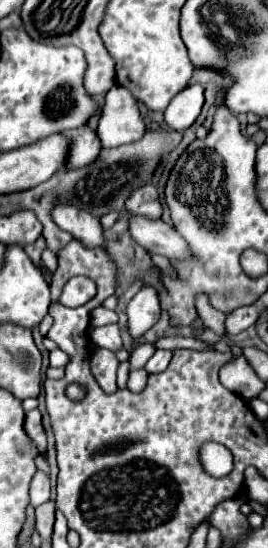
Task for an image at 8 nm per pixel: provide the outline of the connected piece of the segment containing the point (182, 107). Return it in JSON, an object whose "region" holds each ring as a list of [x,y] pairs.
{"region":[[[187,85],[181,93],[171,99],[171,105],[165,109],[165,123],[183,133],[187,131],[195,119],[199,117],[203,107],[203,87],[201,85]]]}

